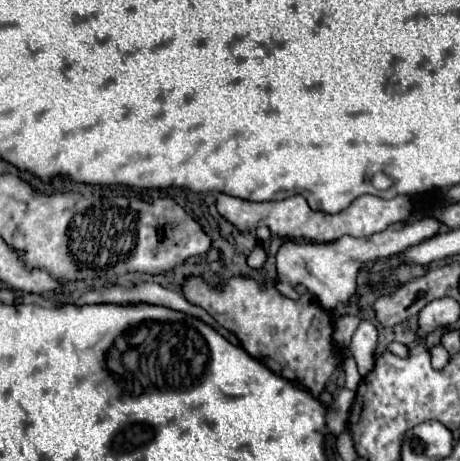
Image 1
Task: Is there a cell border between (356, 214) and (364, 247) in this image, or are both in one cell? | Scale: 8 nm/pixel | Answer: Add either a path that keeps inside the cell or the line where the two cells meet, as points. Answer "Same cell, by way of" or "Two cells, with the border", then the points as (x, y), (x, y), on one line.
Two cells, with the border (323, 244), (335, 242), (338, 238), (345, 235), (355, 236), (356, 238), (372, 236), (372, 234), (387, 230), (388, 226), (399, 222)

